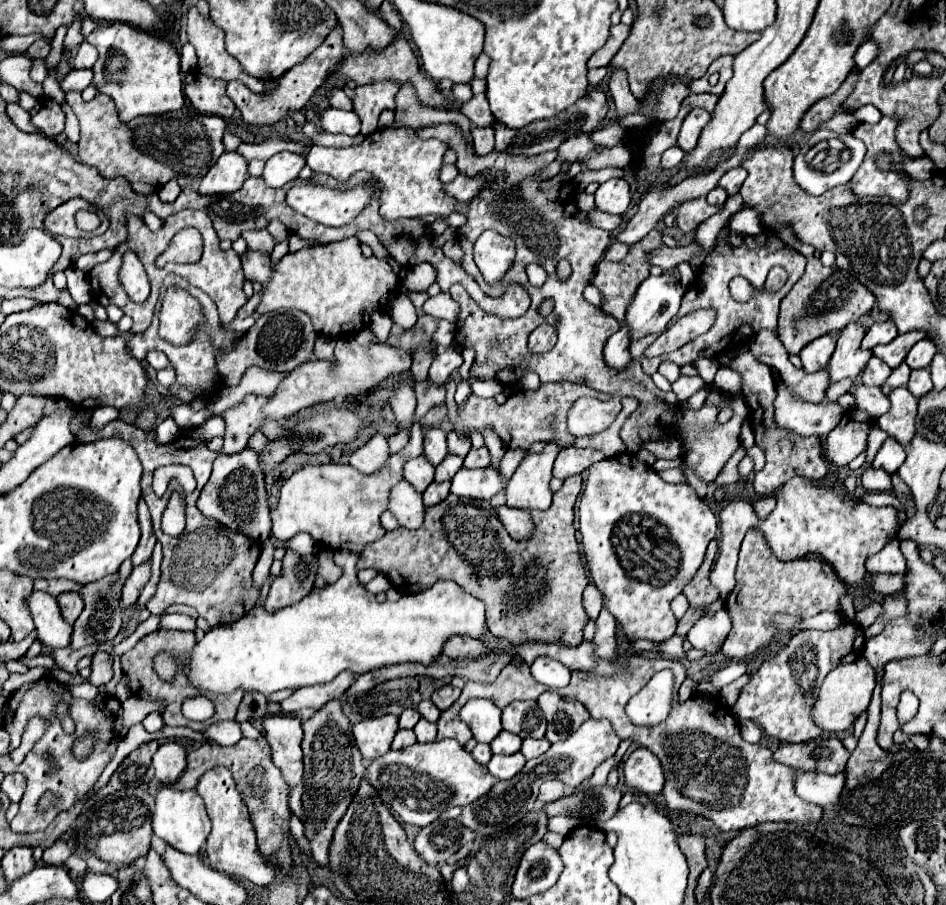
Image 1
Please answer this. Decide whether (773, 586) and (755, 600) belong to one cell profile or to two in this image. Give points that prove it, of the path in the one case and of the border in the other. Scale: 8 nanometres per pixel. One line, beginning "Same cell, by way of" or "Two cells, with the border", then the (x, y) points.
Same cell, by way of (765, 595)

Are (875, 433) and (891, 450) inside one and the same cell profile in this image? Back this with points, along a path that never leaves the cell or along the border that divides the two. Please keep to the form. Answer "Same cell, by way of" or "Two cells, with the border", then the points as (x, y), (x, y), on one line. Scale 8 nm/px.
Two cells, with the border (871, 466), (878, 450), (886, 441), (886, 438), (889, 437)

